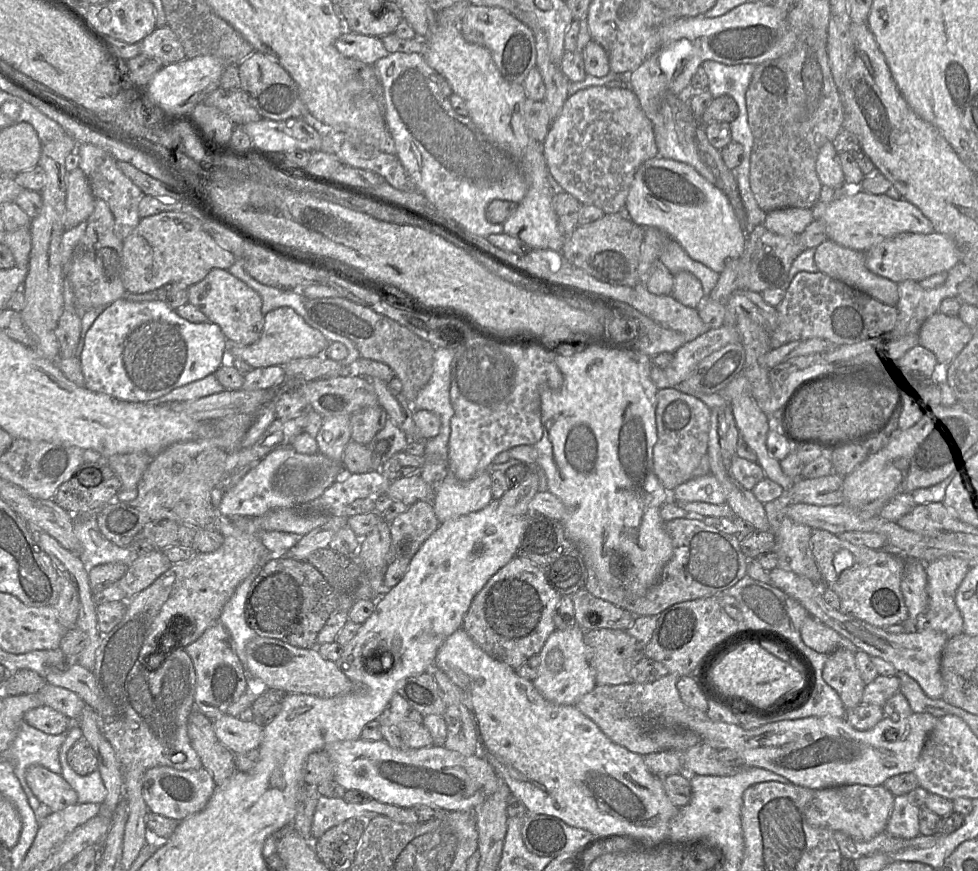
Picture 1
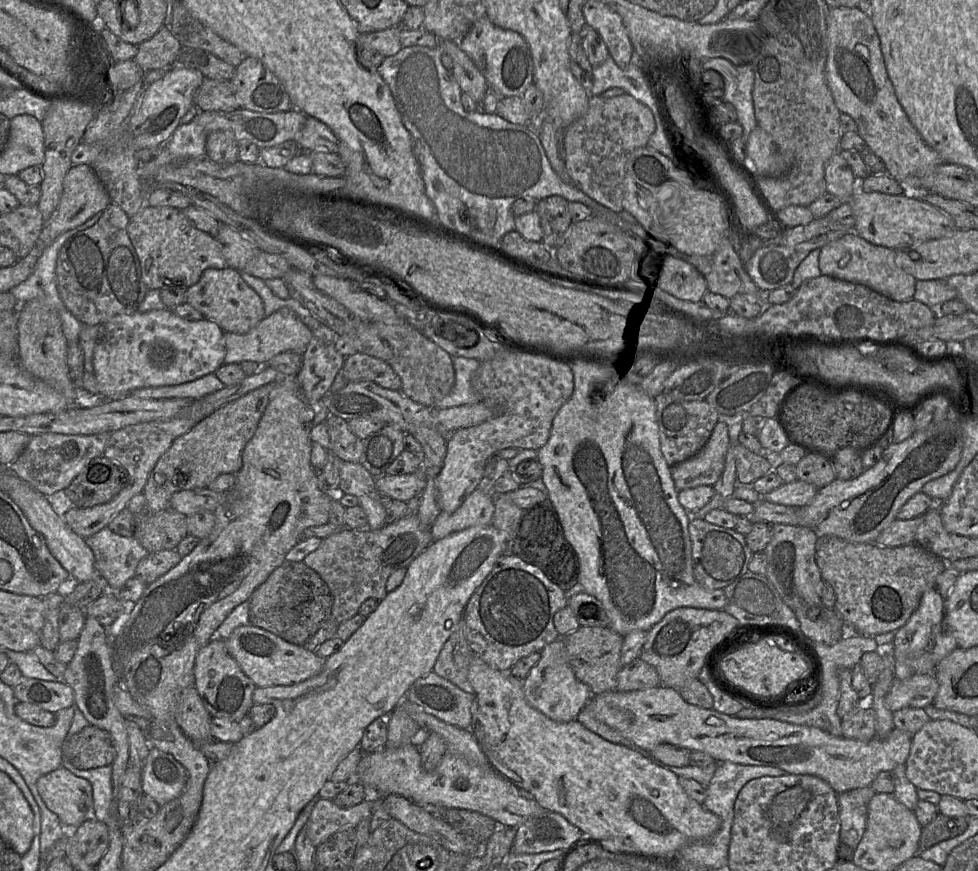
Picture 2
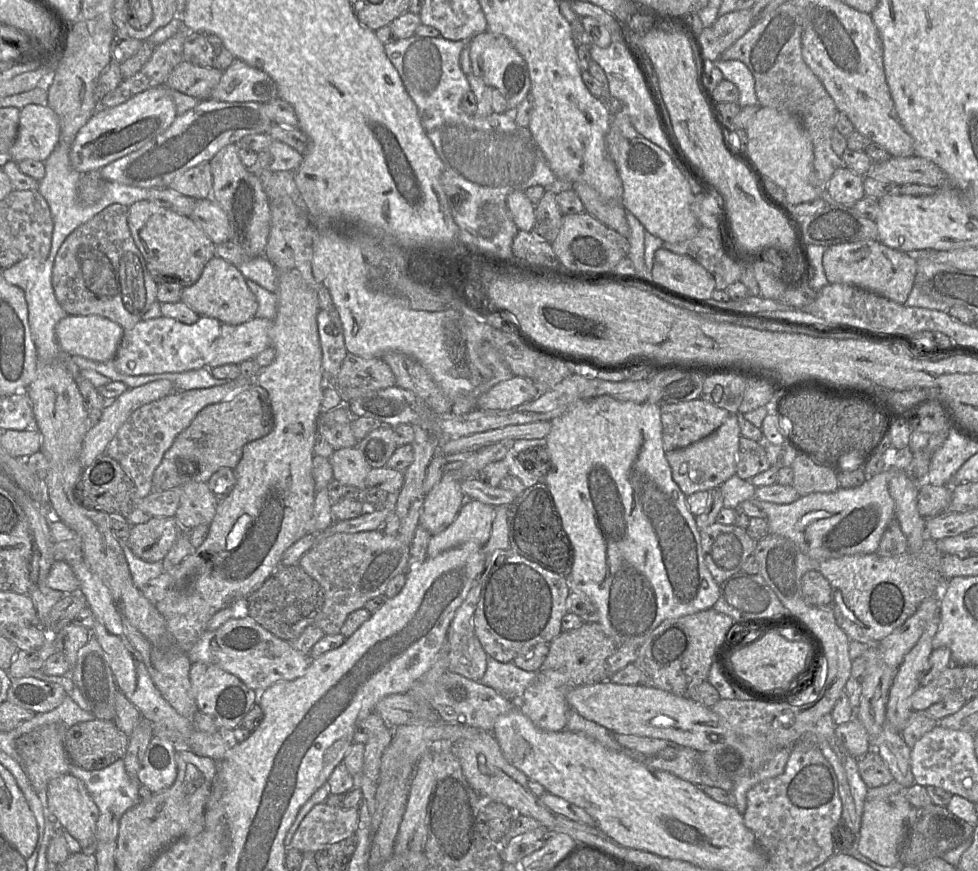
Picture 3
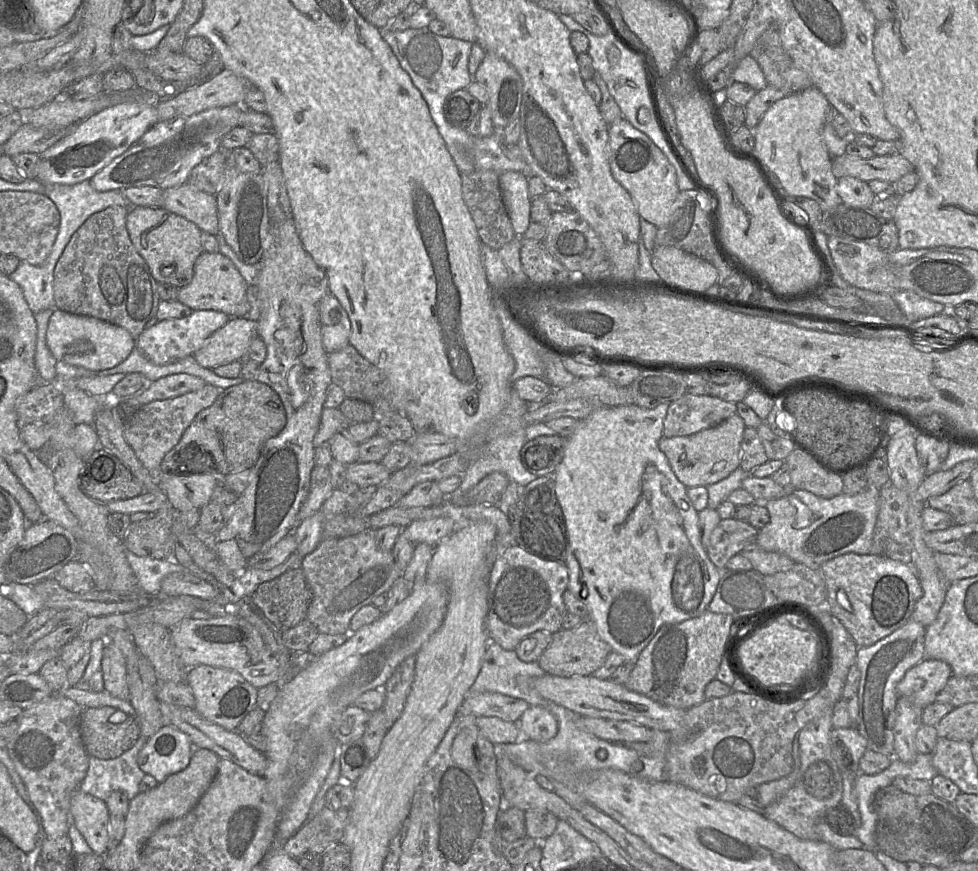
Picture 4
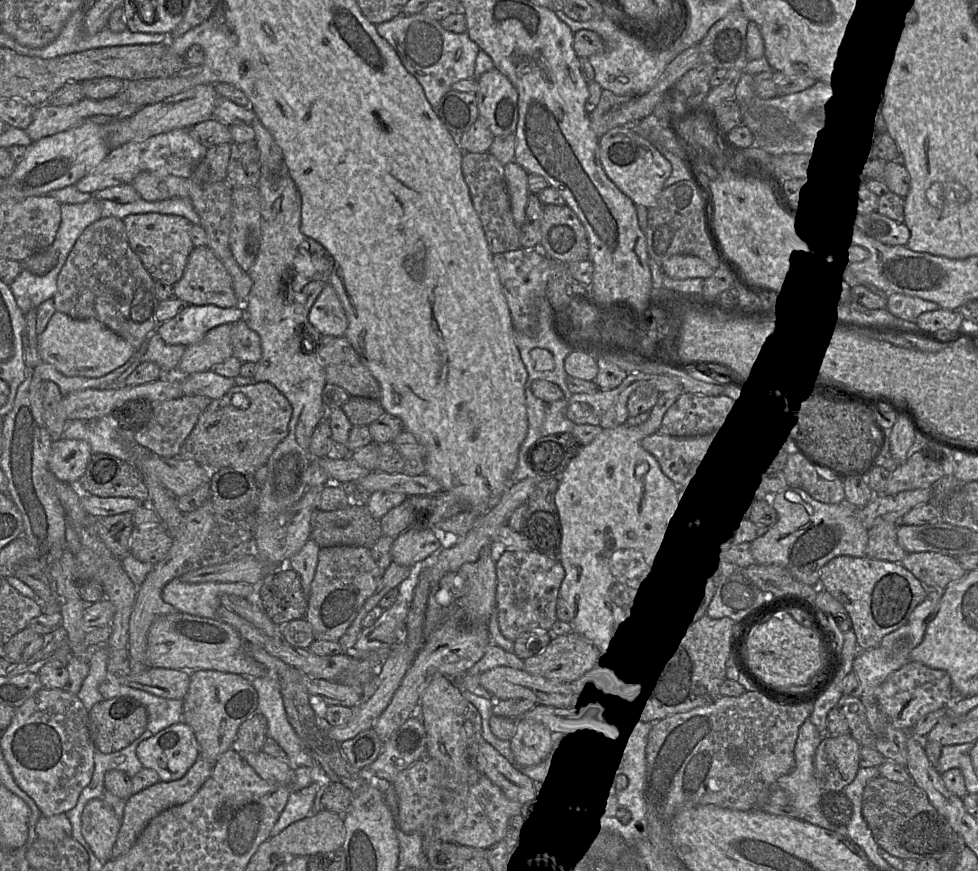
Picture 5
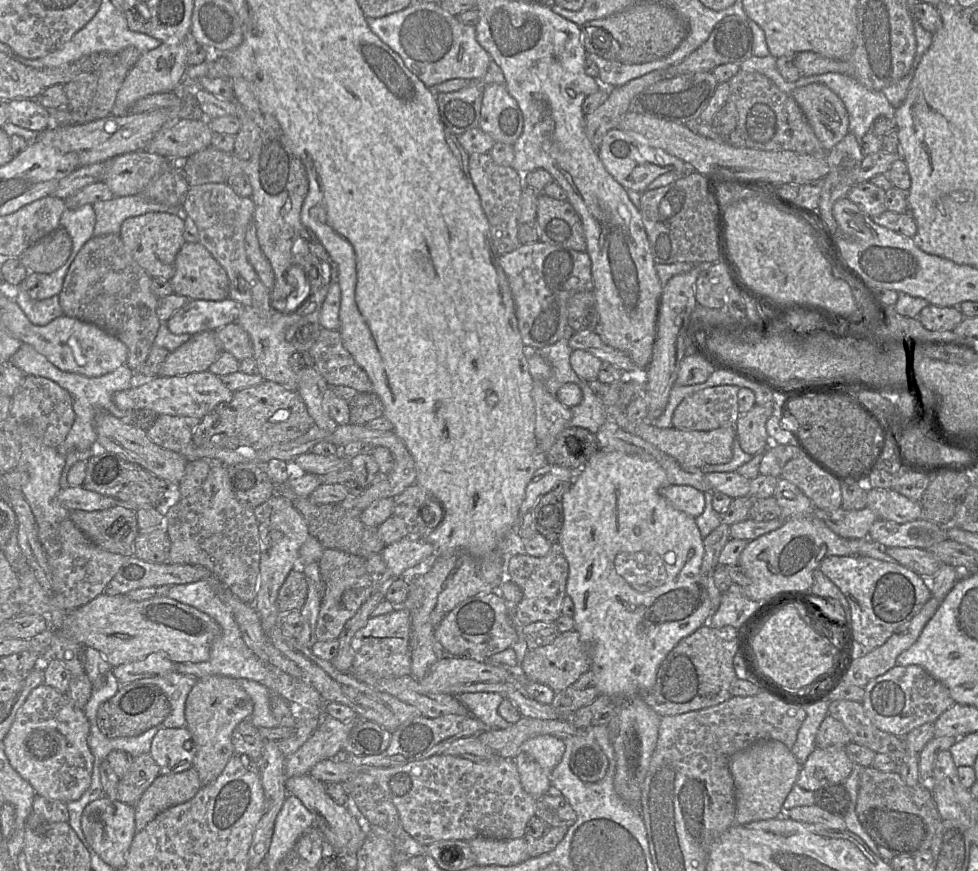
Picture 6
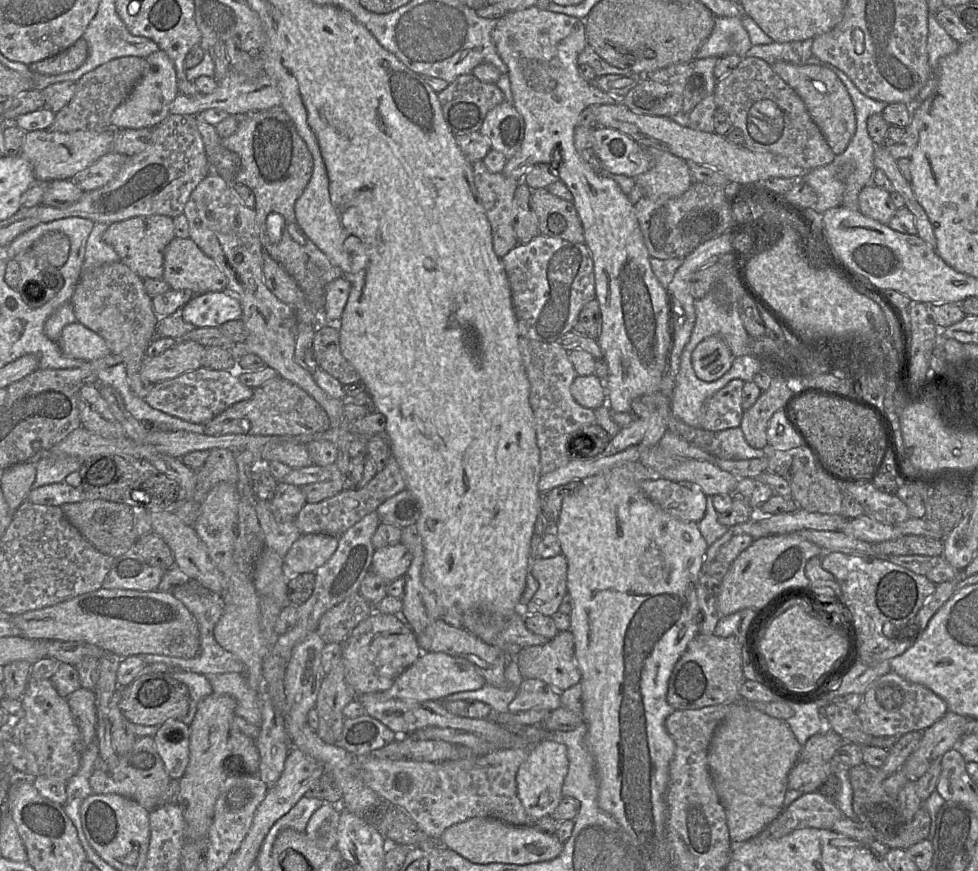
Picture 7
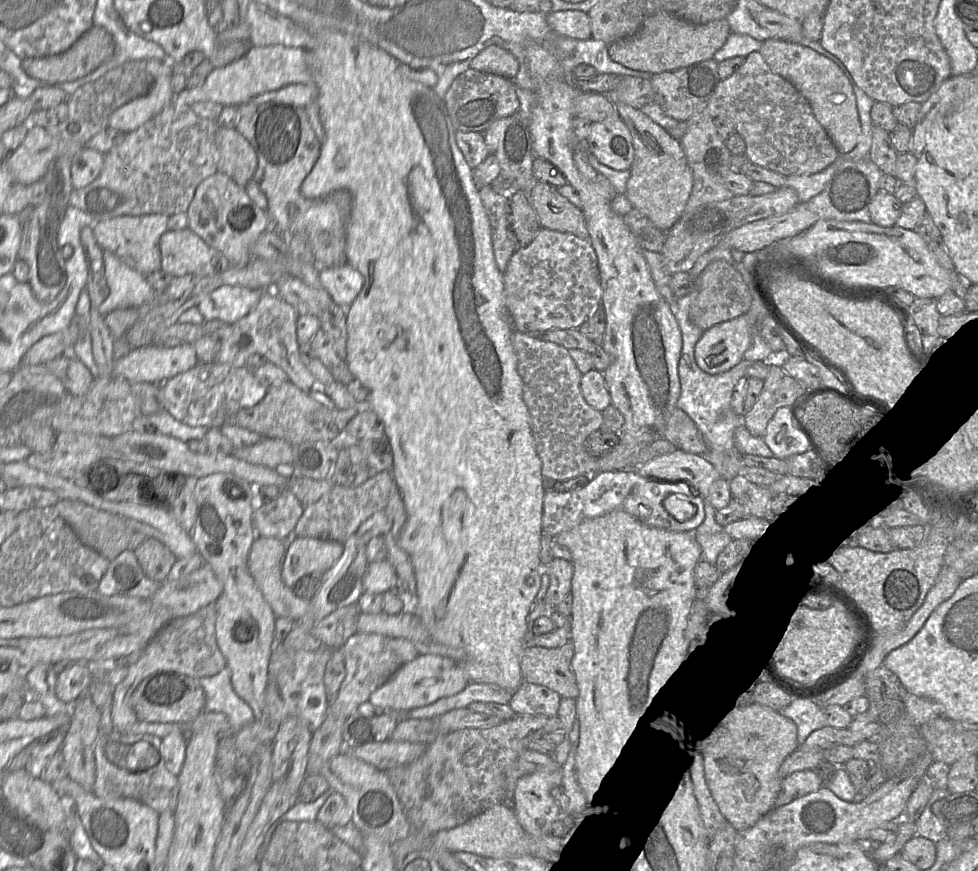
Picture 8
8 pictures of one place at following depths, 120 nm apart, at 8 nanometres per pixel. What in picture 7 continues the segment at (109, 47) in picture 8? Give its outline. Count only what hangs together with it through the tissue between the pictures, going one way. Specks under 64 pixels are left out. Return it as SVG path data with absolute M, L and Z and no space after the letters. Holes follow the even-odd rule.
M82 37L66 50L55 56L29 65L32 72L44 75L57 75L79 68L89 54L88 44Z

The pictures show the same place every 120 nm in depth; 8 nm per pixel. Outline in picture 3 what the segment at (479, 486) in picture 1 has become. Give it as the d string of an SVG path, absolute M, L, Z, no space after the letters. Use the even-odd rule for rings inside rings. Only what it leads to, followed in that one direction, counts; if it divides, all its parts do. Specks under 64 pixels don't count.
M466 499L455 520L444 531L431 536L428 557L433 558L465 543L484 546L490 537L494 510L489 504Z

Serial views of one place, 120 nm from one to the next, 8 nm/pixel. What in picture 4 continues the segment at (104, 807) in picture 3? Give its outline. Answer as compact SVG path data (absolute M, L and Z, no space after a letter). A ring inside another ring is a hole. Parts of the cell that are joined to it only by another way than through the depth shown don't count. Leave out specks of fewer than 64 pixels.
M140 736L129 750L114 759L90 757L87 774L79 789L103 801L112 792L120 791L131 801L139 793L139 783L145 775L138 766L137 757L147 740Z

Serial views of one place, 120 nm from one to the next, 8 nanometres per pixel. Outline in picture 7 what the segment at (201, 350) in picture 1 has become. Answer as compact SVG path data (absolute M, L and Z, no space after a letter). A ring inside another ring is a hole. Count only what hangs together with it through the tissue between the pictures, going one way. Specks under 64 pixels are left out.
M226 290L194 295L180 311L183 320L195 328L218 328L228 321L242 318L239 299Z

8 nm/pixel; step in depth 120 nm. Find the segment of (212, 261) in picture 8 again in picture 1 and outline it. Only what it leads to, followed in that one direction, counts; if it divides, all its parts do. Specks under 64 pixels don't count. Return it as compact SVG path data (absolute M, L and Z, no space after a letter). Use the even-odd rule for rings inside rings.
M214 268L202 281L189 286L188 302L218 325L230 344L251 345L261 336L265 316L262 314L262 298L228 270Z

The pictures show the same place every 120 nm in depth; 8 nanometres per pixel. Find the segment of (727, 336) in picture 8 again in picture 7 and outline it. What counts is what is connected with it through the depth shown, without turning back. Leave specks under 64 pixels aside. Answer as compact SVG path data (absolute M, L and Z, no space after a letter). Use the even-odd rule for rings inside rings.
M710 336L696 346L691 355L691 363L700 380L713 382L731 368L734 358L721 337Z

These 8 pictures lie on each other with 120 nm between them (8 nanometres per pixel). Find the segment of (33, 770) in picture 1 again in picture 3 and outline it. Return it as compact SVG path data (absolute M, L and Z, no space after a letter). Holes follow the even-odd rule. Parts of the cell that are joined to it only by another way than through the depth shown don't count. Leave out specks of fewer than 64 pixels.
M70 773L53 778L48 784L47 801L49 811L58 825L68 831L81 844L82 848L91 847L100 812L84 783Z

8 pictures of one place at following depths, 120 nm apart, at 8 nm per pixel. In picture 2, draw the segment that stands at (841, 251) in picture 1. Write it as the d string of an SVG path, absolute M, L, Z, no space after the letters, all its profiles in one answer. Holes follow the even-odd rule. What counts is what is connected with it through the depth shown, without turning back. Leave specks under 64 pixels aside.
M848 233L821 248L821 274L835 279L858 283L897 302L913 300L916 279L895 263L895 250L874 245L856 233Z

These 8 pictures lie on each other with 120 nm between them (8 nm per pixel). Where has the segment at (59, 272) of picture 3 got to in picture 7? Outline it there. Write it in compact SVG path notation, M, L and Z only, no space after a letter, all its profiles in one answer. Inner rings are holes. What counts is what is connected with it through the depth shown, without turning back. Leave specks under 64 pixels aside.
M122 261L104 263L83 270L69 302L81 323L104 338L112 354L122 356L132 392L145 399L154 383L141 374L142 364L150 343L157 337L159 317L155 314L152 297L147 293L144 279Z

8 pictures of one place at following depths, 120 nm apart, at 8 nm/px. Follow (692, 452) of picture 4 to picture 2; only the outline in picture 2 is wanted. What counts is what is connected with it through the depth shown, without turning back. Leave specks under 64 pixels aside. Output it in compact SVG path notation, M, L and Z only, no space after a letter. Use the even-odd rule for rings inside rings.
M718 421L708 441L694 456L670 467L677 491L713 486L723 472L729 446L728 427Z

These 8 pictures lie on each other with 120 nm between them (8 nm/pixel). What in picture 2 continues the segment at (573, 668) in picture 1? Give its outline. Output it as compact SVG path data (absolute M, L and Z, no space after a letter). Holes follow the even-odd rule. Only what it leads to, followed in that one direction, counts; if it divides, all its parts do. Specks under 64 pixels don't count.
M561 637L541 651L539 662L522 682L524 697L528 704L549 719L560 723L576 720L593 696L590 688L575 677L568 663L565 643Z

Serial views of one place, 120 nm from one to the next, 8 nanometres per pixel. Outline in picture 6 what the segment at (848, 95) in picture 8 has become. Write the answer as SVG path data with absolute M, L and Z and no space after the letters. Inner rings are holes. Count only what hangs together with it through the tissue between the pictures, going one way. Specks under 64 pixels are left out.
M809 84L791 93L825 151L830 151L849 132L844 103L827 86Z

